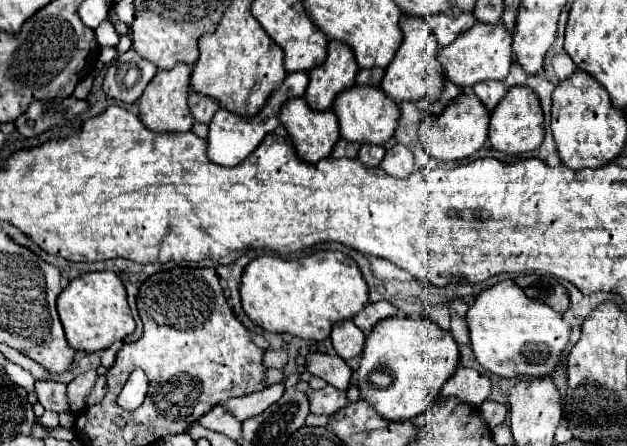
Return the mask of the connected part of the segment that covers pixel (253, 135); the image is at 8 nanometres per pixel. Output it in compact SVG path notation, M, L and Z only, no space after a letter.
M294 72L294 74L286 74L284 82L280 84L280 88L270 96L270 100L266 102L266 106L260 110L258 116L254 118L242 118L242 116L236 116L224 108L220 108L212 122L208 124L210 132L208 132L208 148L206 148L206 154L208 154L208 160L210 162L216 162L220 166L232 166L232 164L238 164L242 162L244 158L248 158L248 154L252 154L252 150L264 140L266 134L274 132L278 126L280 126L280 120L278 120L278 112L282 108L282 104L290 98L296 98L296 96L304 96L304 90L308 86L308 74L306 72Z

